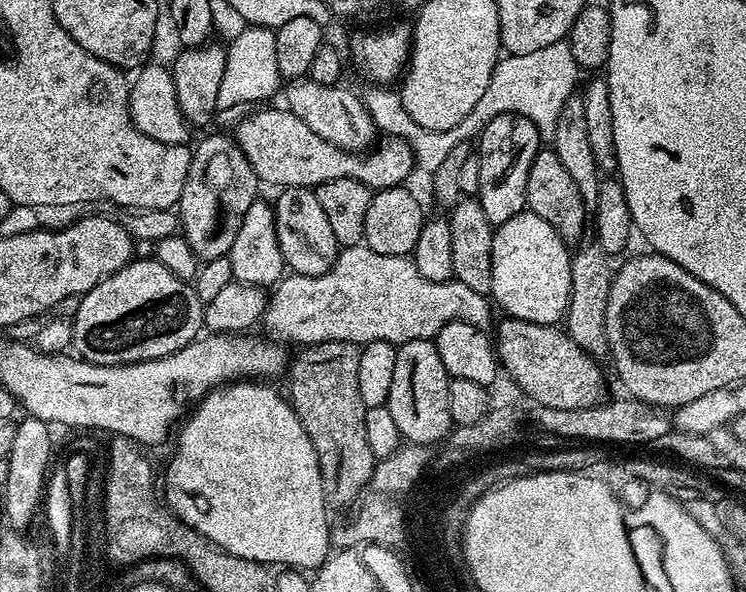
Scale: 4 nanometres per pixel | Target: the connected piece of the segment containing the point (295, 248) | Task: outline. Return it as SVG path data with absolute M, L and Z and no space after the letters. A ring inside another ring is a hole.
M285 188L279 195L280 197L277 198L276 202L274 201L274 209L276 214L278 246L281 247L282 258L284 259L285 265L297 276L321 276L322 274L326 274L326 270L330 270L330 266L334 266L338 255L338 245L334 238L334 230L330 230L330 222L326 219L326 213L322 211L322 205L318 203L315 191L310 188Z

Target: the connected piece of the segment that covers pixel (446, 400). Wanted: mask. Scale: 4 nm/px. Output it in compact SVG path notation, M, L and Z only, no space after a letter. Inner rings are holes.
M411 340L397 347L394 382L390 386L386 406L405 441L433 446L451 433L454 425L450 414L449 379L446 366L442 366L442 358L438 358L438 350L432 340Z

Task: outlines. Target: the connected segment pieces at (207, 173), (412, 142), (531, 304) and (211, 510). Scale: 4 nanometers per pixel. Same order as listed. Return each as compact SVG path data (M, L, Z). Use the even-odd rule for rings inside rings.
M228 134L216 135L220 136L208 136L192 148L190 170L178 205L182 235L200 262L229 255L246 212L258 200L262 189L261 180L254 174L254 166L246 154L242 154L235 139Z
M567 39L554 42L550 46L542 46L542 50L533 50L531 54L505 55L497 60L496 69L490 78L490 86L486 86L486 94L478 98L474 110L470 110L470 114L466 114L466 118L462 118L458 126L450 126L450 130L441 132L418 126L400 104L399 93L391 87L371 85L365 93L363 92L362 99L377 131L406 141L412 151L415 167L419 171L421 168L424 174L430 174L438 170L446 154L450 154L450 150L454 150L458 142L475 141L480 131L499 113L516 112L520 116L530 118L530 122L534 122L534 126L541 130L555 128L562 114L562 106L566 106L568 99L577 91L576 79L579 76L582 76L582 70L570 54Z
M527 210L514 214L510 222L502 222L492 234L492 269L494 282L490 296L495 307L504 311L505 317L553 326L565 319L572 289L572 257L569 245L556 233L554 226L550 226L550 222Z
M245 378L243 380L237 380L235 382L229 382L221 387L212 389L211 392L208 393L207 396L204 397L203 400L200 401L199 404L196 405L195 408L192 409L191 412L188 413L186 419L179 425L178 433L180 432L180 437L176 440L176 453L172 456L172 461L168 464L168 469L165 470L164 476L162 472L162 500L165 505L170 509L172 515L176 516L183 524L189 524L195 532L198 534L202 534L205 536L208 541L212 544L216 544L223 550L223 552L229 552L230 554L234 554L238 558L246 558L247 560L253 560L254 562L258 562L259 564L263 564L265 566L273 566L272 564L284 564L280 566L287 566L292 570L309 570L308 568L312 568L311 570L316 570L323 565L324 561L328 559L330 555L330 521L328 522L328 504L329 501L326 499L324 495L324 479L322 478L322 474L320 473L320 467L318 466L318 454L314 450L314 442L310 442L310 438L306 434L306 430L302 426L302 422L298 418L298 414L292 409L291 403L287 399L284 400L279 396L278 393L275 392L274 389L271 388L271 383L268 382L257 382L252 378Z

